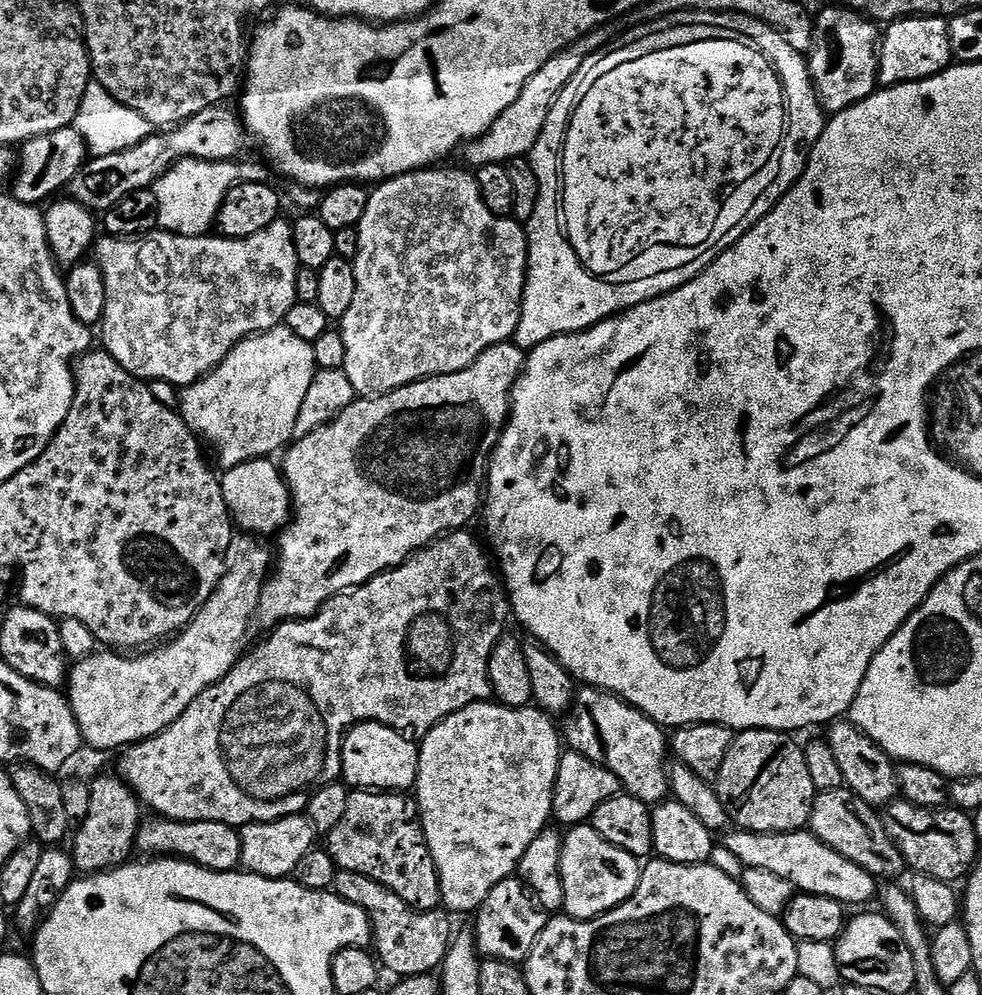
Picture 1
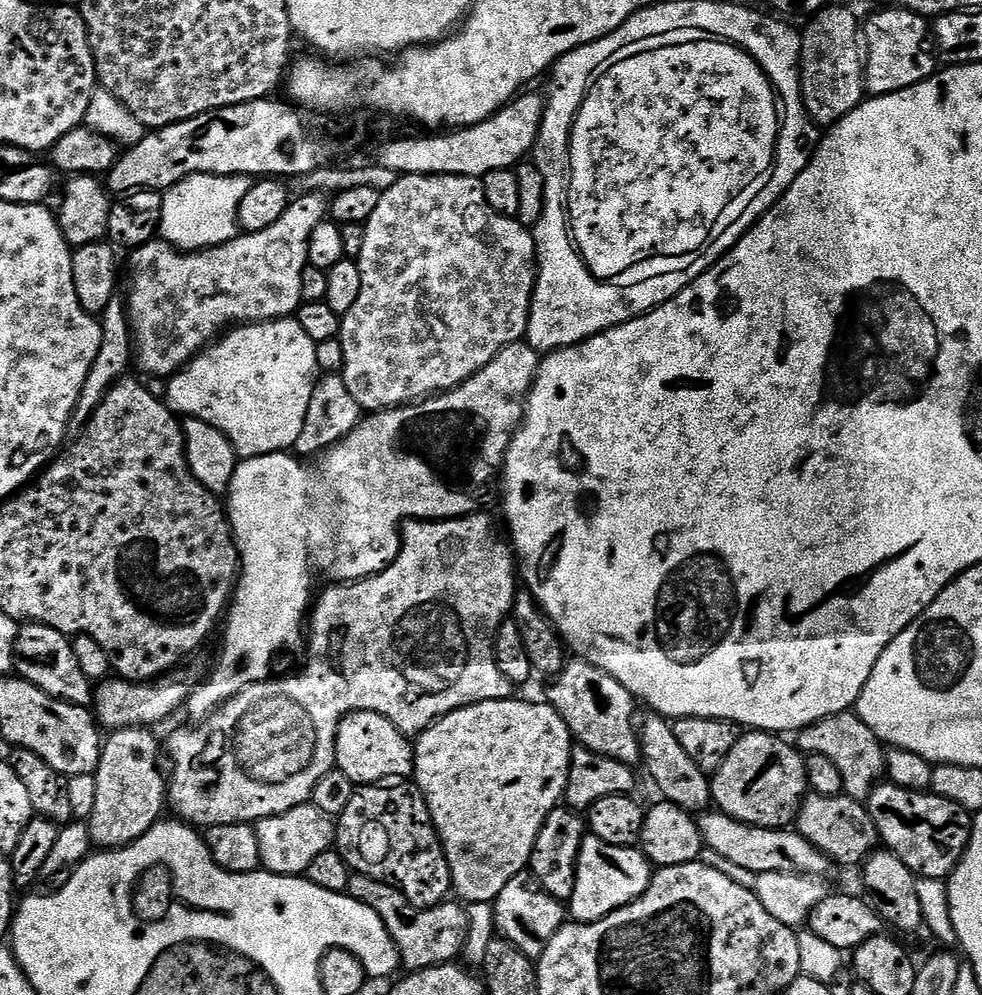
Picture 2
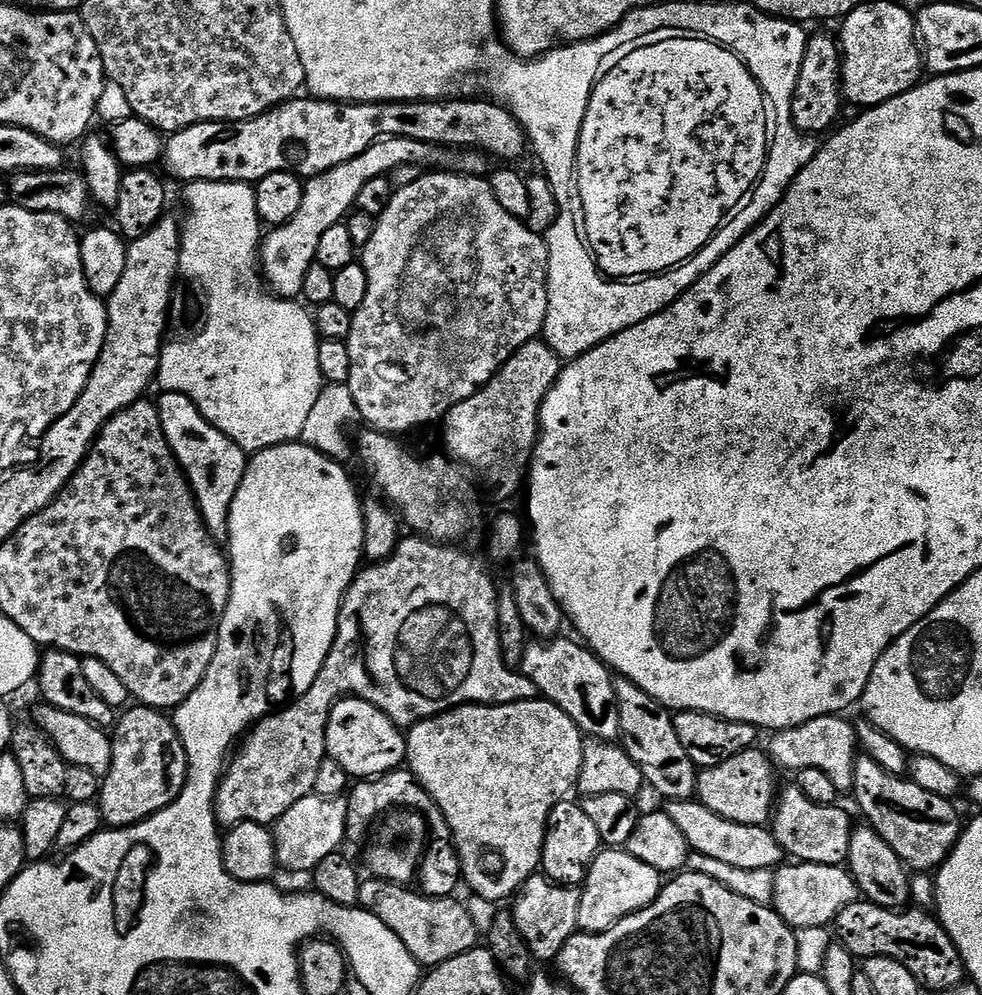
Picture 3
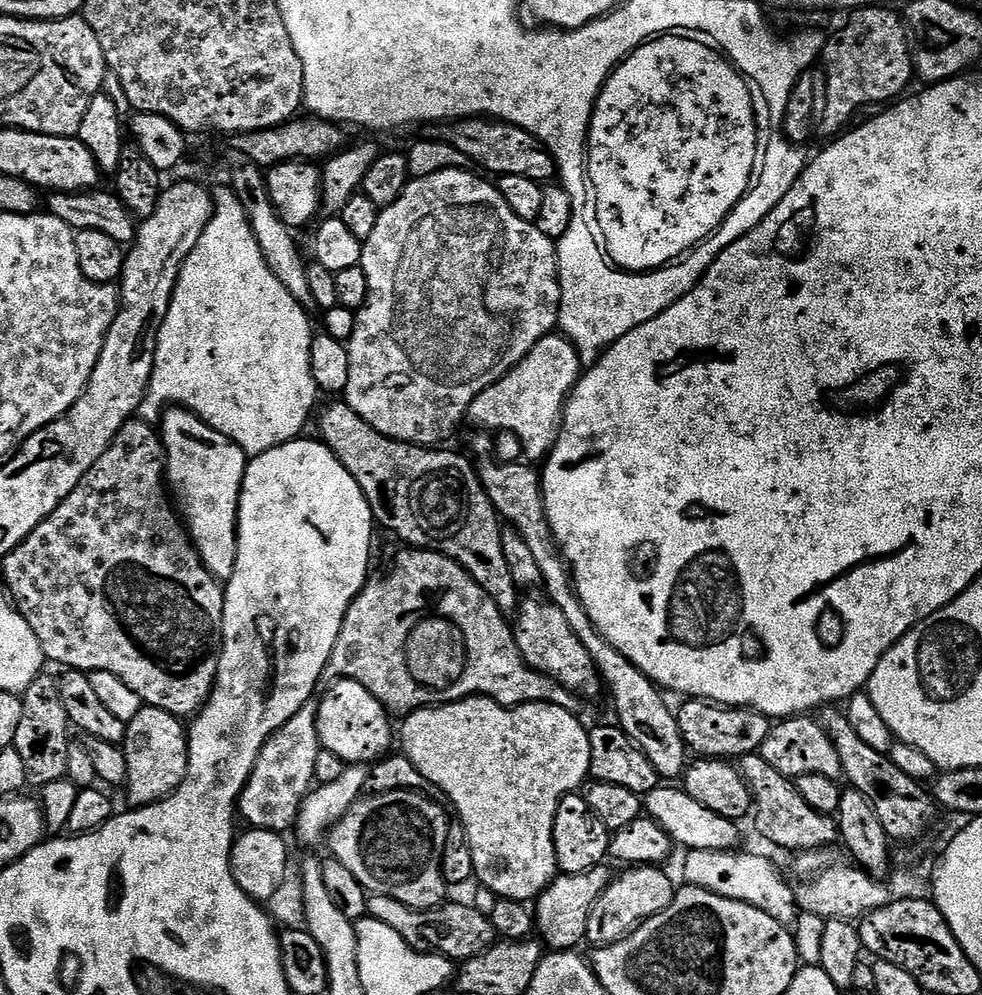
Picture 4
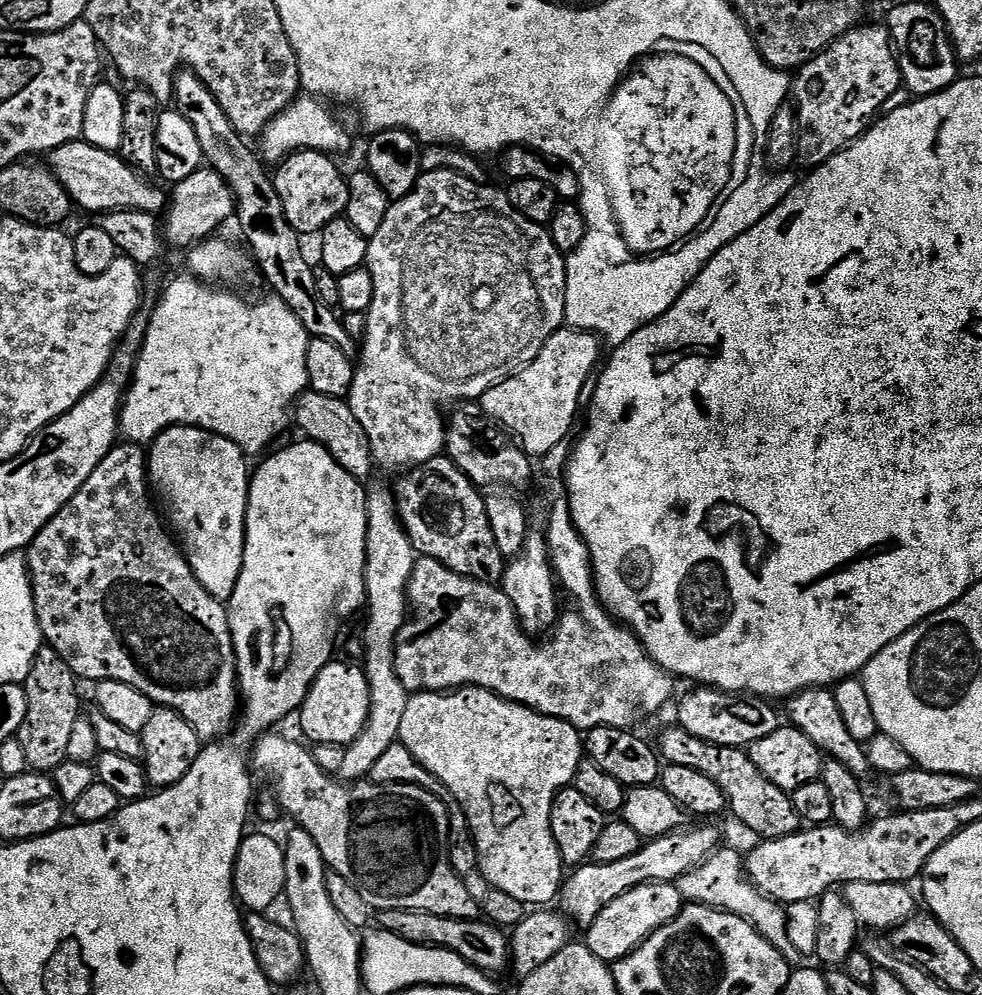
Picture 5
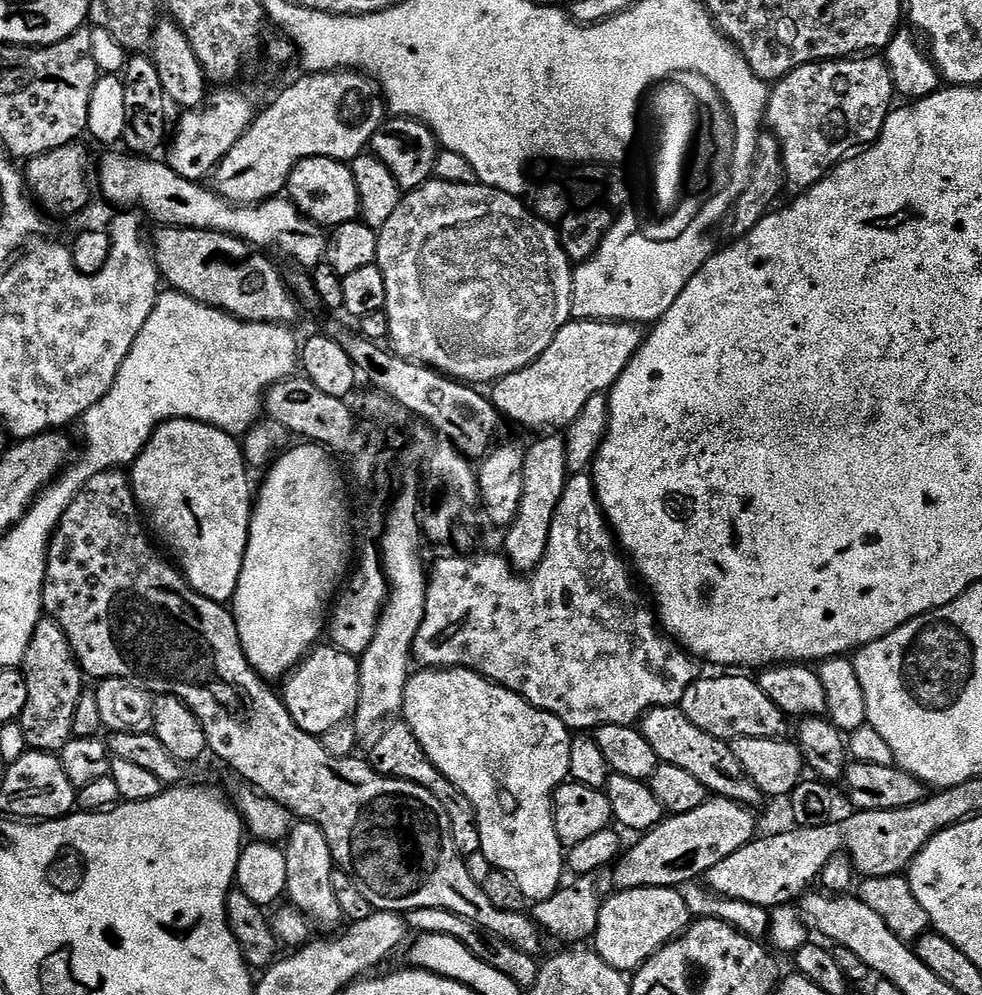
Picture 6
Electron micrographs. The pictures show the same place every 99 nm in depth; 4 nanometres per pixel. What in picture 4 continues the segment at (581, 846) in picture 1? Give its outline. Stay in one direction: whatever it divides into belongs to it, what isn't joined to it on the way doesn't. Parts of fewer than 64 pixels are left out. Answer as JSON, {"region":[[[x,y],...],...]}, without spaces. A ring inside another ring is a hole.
{"region":[[[632,866],[621,876],[617,875],[608,884],[608,889],[594,902],[594,910],[590,910],[590,922],[586,922],[585,941],[592,946],[603,946],[618,942],[623,936],[634,931],[643,920],[649,920],[654,914],[666,910],[678,891],[672,885],[670,877],[660,866]]]}

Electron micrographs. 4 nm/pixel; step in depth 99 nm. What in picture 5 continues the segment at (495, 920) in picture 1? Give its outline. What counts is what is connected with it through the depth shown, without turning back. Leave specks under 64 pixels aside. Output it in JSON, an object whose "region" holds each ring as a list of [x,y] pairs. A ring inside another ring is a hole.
{"region":[[[700,822],[697,828],[691,826],[660,836],[656,840],[641,843],[640,848],[630,858],[621,858],[619,862],[593,864],[585,862],[575,869],[576,872],[565,879],[558,897],[559,907],[577,929],[586,930],[614,902],[630,890],[643,884],[666,884],[675,882],[680,876],[694,870],[713,852],[721,847],[720,832],[715,823]]]}

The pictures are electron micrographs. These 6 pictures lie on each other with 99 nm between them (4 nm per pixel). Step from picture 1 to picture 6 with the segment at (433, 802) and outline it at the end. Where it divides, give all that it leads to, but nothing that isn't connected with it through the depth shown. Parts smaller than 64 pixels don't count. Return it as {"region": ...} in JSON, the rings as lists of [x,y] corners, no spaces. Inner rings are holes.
{"region":[[[427,668],[416,671],[409,675],[406,682],[406,694],[404,695],[404,706],[402,709],[403,723],[408,724],[414,734],[414,738],[418,738],[426,758],[430,758],[433,766],[468,799],[470,806],[474,806],[476,821],[478,822],[478,834],[480,835],[480,853],[491,862],[493,869],[510,874],[510,878],[514,878],[514,882],[518,882],[518,886],[522,889],[525,901],[539,902],[550,898],[562,887],[562,881],[565,879],[563,876],[566,876],[566,849],[560,843],[558,834],[554,830],[552,795],[556,793],[556,789],[561,784],[569,779],[570,746],[572,745],[573,733],[562,721],[554,718],[554,714],[538,710],[533,704],[526,702],[518,694],[506,690],[500,684],[493,684],[485,676],[471,672],[468,668]]]}

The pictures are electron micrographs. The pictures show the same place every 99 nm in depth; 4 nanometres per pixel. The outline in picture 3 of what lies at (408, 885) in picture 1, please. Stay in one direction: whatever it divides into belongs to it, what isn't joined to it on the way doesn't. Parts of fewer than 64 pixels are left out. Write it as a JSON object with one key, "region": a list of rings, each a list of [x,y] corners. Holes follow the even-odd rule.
{"region":[[[401,766],[386,776],[378,776],[371,780],[360,780],[351,785],[346,796],[348,802],[348,835],[347,839],[363,841],[370,829],[386,812],[393,810],[411,810],[420,813],[428,822],[430,839],[428,850],[424,853],[424,861],[420,863],[418,888],[426,896],[451,897],[456,887],[461,887],[460,856],[456,853],[456,844],[452,840],[452,831],[446,818],[440,813],[440,807],[426,794],[421,784],[416,783],[411,771]]]}

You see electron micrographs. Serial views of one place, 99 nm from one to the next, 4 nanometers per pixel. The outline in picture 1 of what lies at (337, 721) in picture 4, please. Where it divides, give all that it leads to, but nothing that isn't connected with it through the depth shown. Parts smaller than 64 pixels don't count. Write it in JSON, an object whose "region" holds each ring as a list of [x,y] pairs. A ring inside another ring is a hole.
{"region":[[[353,724],[344,734],[342,780],[349,789],[407,793],[415,789],[420,769],[417,741],[409,740],[385,724]]]}

